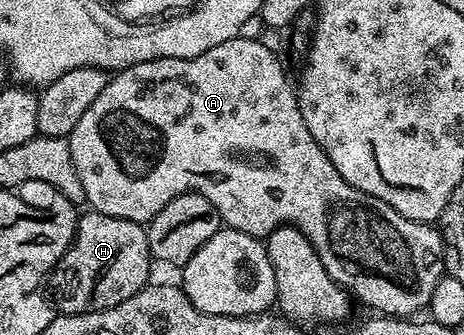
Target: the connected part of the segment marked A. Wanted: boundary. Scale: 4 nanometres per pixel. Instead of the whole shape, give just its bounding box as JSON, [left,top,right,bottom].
[67,37,446,317]

